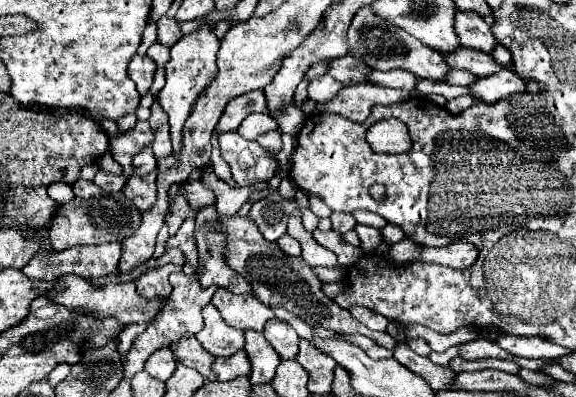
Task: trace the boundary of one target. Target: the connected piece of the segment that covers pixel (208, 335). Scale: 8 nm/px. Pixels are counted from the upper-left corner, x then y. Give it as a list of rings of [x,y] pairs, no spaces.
[[[207,305],[203,309],[203,319],[205,327],[195,337],[205,351],[209,351],[213,357],[231,357],[233,353],[243,349],[245,345],[243,331],[227,325],[213,305]]]

